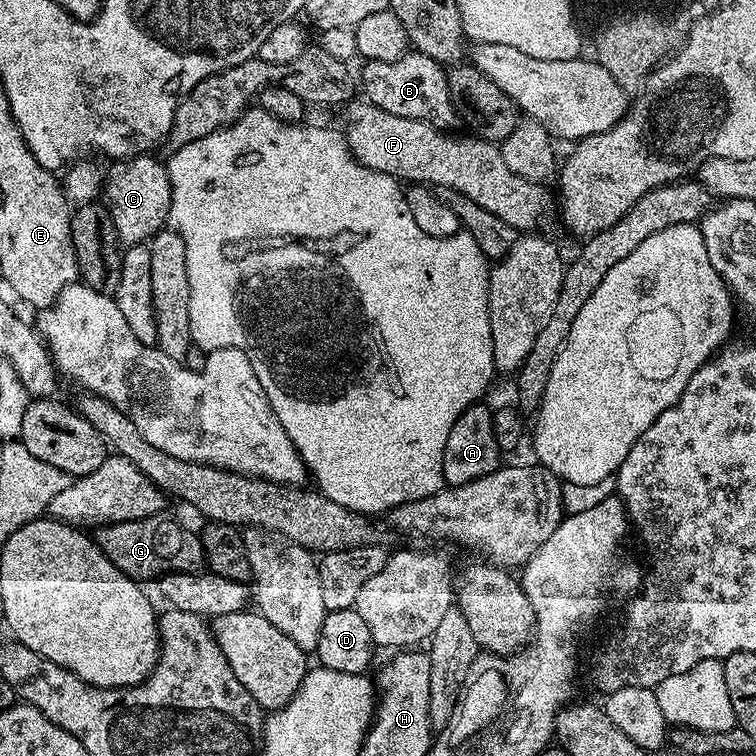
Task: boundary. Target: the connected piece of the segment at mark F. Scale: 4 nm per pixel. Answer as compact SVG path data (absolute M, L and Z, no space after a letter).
M360 98L347 105L348 147L368 167L388 172L404 182L429 186L450 186L478 202L482 210L490 210L504 224L520 234L528 234L548 212L548 192L543 183L519 176L506 166L499 147L491 140L481 140L475 134L448 136L447 131L435 128L427 120L398 118L386 114L378 106Z

